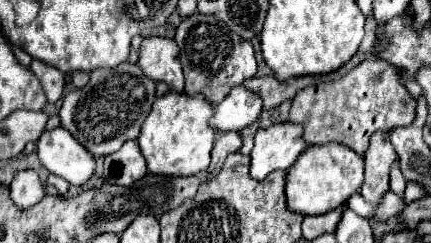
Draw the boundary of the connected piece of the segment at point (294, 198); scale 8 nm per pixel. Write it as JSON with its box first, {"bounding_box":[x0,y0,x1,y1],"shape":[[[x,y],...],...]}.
{"bounding_box":[287,145,363,215],"shape":[[[311,145],[287,171],[287,207],[301,215],[319,215],[343,205],[363,183],[363,157],[345,145]]]}

